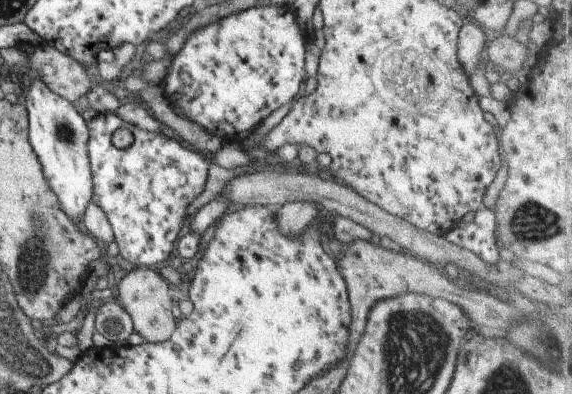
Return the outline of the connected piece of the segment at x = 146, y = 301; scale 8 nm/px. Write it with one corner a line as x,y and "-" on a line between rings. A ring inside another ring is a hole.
138,267
125,273
119,273
117,282
118,302
129,314
133,321
133,330
143,338
143,342
155,344
167,341
173,335
177,323
171,310
174,298
164,278
146,267

